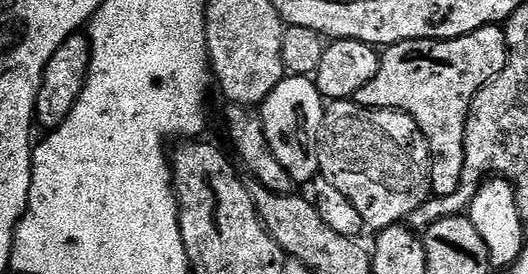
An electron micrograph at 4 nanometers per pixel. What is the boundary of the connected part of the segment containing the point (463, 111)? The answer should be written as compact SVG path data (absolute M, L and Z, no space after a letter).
M503 26L483 27L457 39L402 41L381 54L378 73L354 96L359 107L405 111L422 129L432 151L432 195L454 193L462 181L464 134L474 97L508 60L508 37Z

